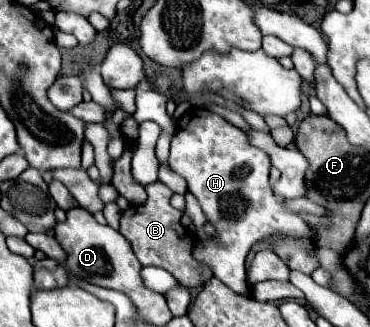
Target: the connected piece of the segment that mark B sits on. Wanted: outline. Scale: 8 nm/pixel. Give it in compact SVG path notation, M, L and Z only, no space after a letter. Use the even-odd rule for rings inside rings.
M162 184L148 186L148 198L144 204L132 204L122 212L118 232L130 242L134 254L142 262L142 266L158 266L168 270L180 284L186 288L200 288L212 278L212 270L208 264L198 262L194 258L194 234L182 228L180 216L182 212L170 206L172 190Z

